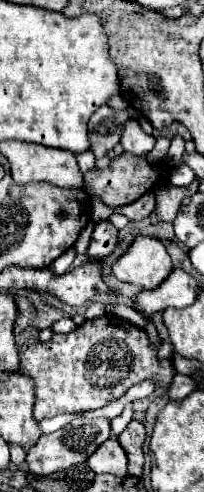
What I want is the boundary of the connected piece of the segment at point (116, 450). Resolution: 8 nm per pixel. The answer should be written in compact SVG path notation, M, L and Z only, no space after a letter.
M115 438L103 442L87 460L95 474L127 476L127 456Z

